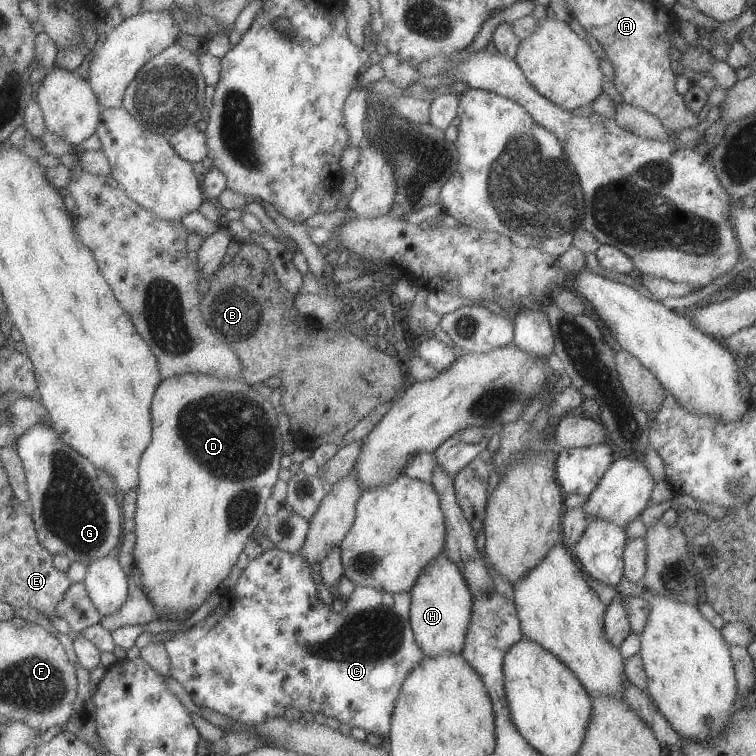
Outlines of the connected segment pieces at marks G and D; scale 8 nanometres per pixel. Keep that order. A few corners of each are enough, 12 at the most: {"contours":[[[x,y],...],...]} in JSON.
{"contours":[[[50,426],[15,440],[36,538],[88,566],[122,536],[99,470]],[[163,379],[133,561],[168,620],[230,574],[278,482],[243,379]]]}

